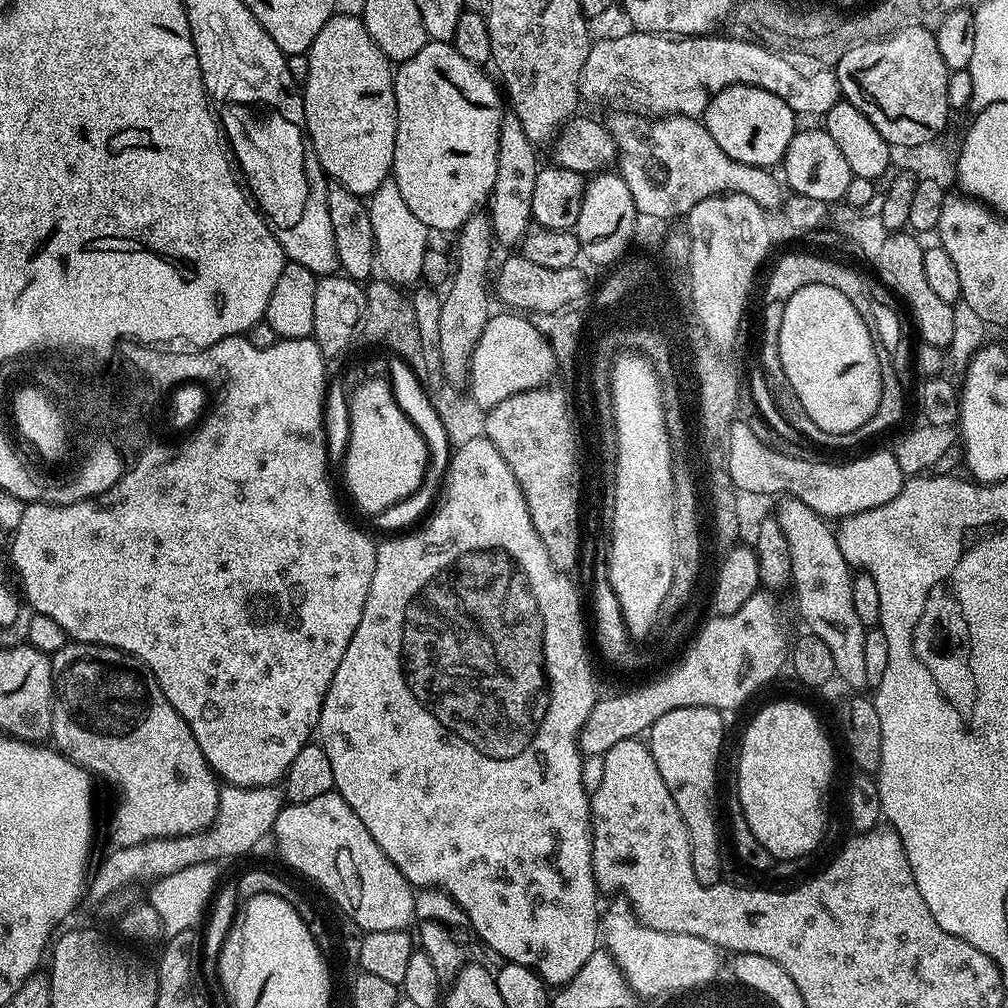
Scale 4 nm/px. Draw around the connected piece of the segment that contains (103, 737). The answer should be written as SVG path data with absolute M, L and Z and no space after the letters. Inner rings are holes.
M75 642L64 644L62 650L51 653L50 659L52 661L51 739L67 760L71 760L79 768L86 769L93 777L99 778L101 776L116 791L116 813L113 814L112 825L108 828L109 834L112 835L112 844L117 848L138 846L140 843L150 842L152 839L166 840L174 836L193 836L211 827L216 820L220 802L221 785L218 783L218 777L206 762L190 726L184 721L182 714L178 714L178 710L174 710L174 706L170 706L170 698L166 698L166 694L162 694L162 686L158 686L148 665L143 664L136 656L131 656L128 652L117 648Z

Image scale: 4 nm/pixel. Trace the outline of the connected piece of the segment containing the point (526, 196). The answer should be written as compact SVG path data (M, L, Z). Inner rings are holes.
M505 115L504 125L500 128L498 174L486 205L490 213L492 235L497 245L519 245L533 227L534 178L542 167L541 161L536 161L536 152L538 152L537 145L532 144L530 138L526 138L526 130L522 130L522 122L518 122L516 116Z

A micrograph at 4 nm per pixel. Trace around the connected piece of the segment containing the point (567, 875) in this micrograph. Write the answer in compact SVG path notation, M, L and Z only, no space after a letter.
M487 436L473 438L451 453L448 461L448 475L445 476L442 485L442 495L427 520L428 525L425 528L417 527L415 530L393 535L396 536L393 540L383 541L381 539L376 545L374 578L370 582L370 594L366 594L366 606L362 606L362 619L358 622L358 630L354 630L354 638L350 638L350 646L346 646L346 654L342 654L342 662L338 662L338 670L334 670L330 690L326 690L326 698L322 702L320 711L318 743L326 750L326 755L330 758L330 770L334 770L334 782L336 783L335 791L339 792L342 799L352 807L354 814L358 814L358 818L362 818L362 826L366 826L366 830L370 830L370 838L374 838L374 842L378 842L382 854L386 854L386 858L390 858L390 862L394 862L394 866L398 866L398 870L408 879L409 884L420 890L432 890L439 886L464 911L469 929L473 933L477 932L481 942L489 944L501 956L499 958L501 961L533 968L545 982L560 986L570 978L574 978L574 974L578 974L578 970L582 970L582 966L586 966L586 962L590 962L590 954L598 951L598 941L602 936L602 912L599 907L596 909L598 885L592 869L592 806L590 794L584 788L582 780L584 761L578 743L580 731L598 699L596 676L592 673L592 660L588 657L590 640L588 636L584 637L584 614L586 618L586 612L585 609L584 612L580 609L580 596L576 593L571 578L568 577L571 575L567 571L557 568L556 563L550 558L538 530L534 528L524 491L520 489L520 484L516 481L506 458L500 453L498 446L488 440Z

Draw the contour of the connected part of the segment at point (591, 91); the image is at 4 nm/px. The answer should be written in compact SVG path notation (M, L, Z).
M634 30L622 38L597 39L588 51L586 66L580 75L583 95L593 96L596 100L609 100L625 113L639 113L645 118L703 117L709 99L735 84L770 90L770 94L782 98L782 102L786 102L786 106L790 106L790 110L801 117L823 117L830 106L842 99L835 71L829 65L827 68L823 59L811 57L810 54L775 52L753 41L733 39L728 34L720 35L665 36Z

